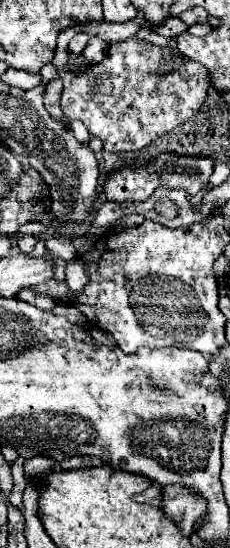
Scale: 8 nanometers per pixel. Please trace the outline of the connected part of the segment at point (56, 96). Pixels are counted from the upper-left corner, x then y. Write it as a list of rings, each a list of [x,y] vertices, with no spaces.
[[[52,79],[46,85],[44,91],[44,107],[54,119],[62,119],[62,109],[60,109],[60,93],[62,93],[62,79]]]

